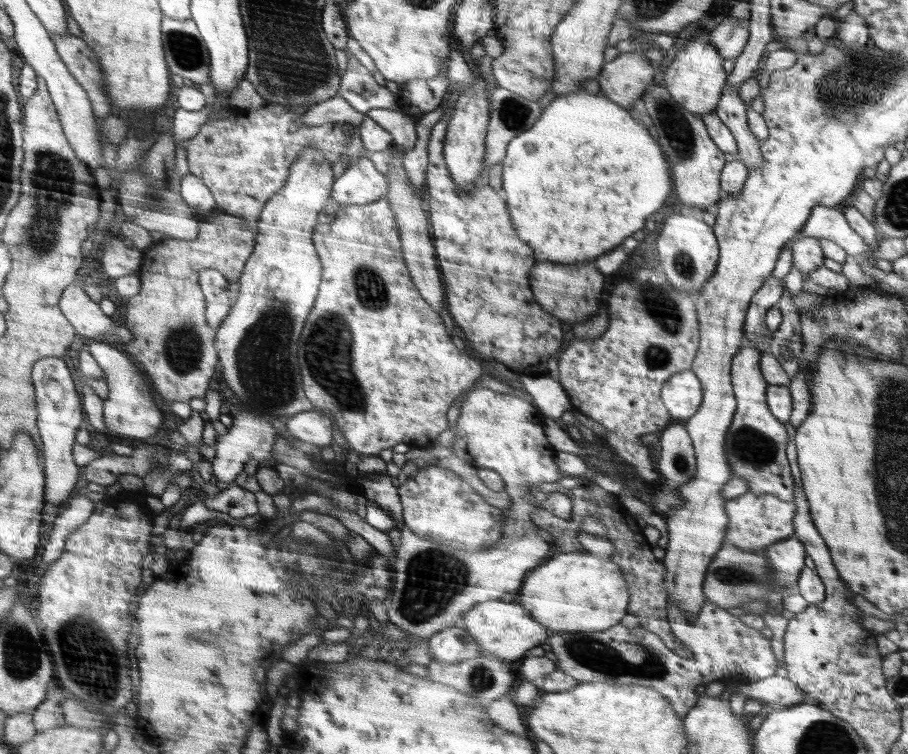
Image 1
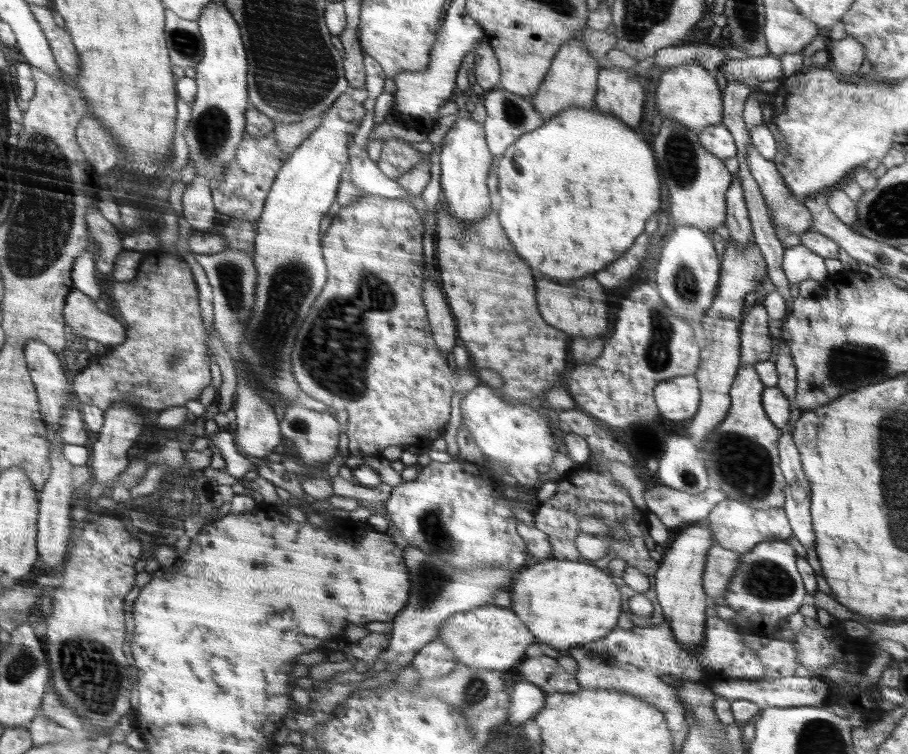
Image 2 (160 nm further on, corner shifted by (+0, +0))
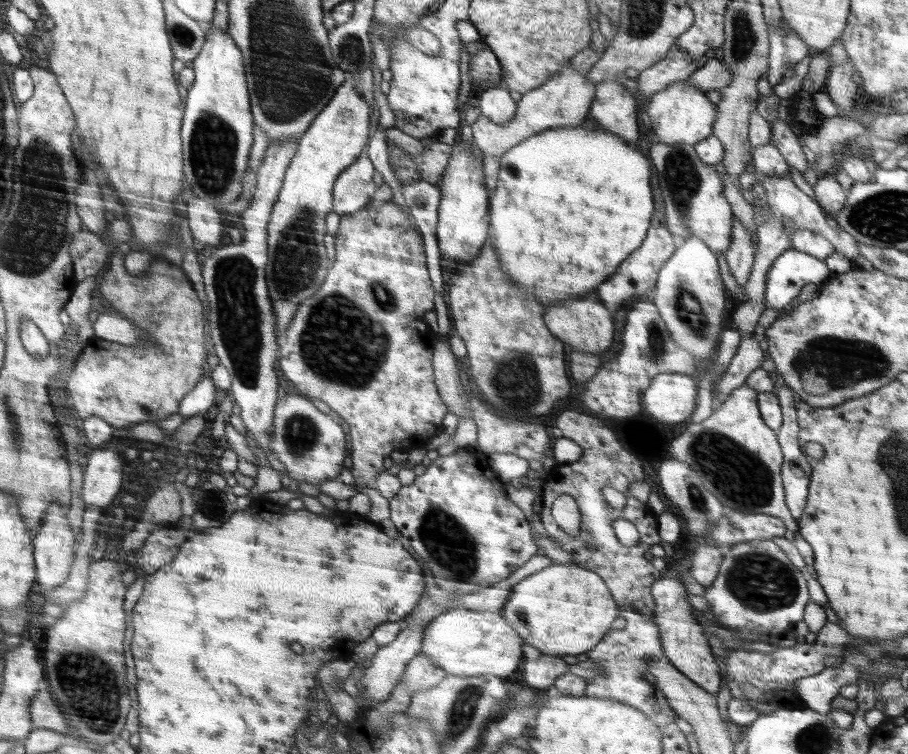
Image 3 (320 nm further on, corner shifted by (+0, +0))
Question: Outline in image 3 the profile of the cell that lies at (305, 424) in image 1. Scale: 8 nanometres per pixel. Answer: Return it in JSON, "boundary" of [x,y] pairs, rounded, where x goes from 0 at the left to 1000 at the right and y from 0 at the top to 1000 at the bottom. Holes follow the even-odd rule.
{"boundary":[[[319,513],[316,524],[308,528],[307,534],[303,536],[303,565],[298,576],[296,595],[301,599],[306,613],[315,621],[315,630],[328,639],[351,643],[358,637],[366,637],[374,629],[374,618],[381,607],[381,581],[379,581],[379,568],[368,560],[363,550],[359,552],[347,537],[344,531],[333,523],[319,523]]]}

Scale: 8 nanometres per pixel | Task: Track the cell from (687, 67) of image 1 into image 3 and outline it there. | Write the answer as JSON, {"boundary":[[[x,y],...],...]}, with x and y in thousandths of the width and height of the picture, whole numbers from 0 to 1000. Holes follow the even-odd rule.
{"boundary":[[[758,105],[743,106],[731,119],[717,127],[714,138],[714,154],[716,154],[718,170],[722,175],[722,183],[733,191],[767,192],[767,188],[775,187],[778,182],[786,176],[791,138],[782,135],[774,119],[763,114]]]}

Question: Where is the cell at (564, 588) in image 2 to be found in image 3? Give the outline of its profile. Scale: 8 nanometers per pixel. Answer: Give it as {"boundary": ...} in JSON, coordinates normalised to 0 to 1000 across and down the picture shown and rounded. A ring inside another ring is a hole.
{"boundary":[[[615,748],[583,763],[565,777],[562,790],[551,812],[558,820],[559,829],[577,844],[577,851],[593,859],[605,870],[639,869],[648,866],[660,855],[665,844],[674,836],[676,825],[683,820],[682,802],[673,789],[669,773],[660,760],[639,752],[637,748]]]}

